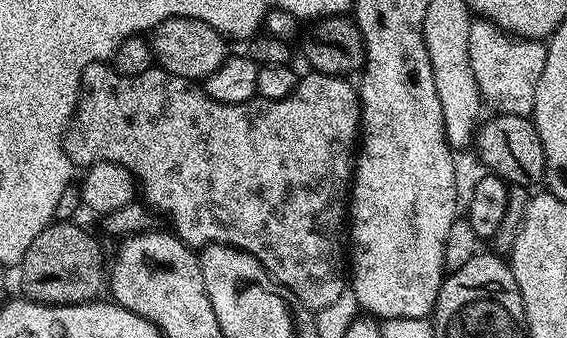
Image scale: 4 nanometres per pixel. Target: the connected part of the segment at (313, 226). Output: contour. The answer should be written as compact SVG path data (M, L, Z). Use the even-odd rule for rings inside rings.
M104 61L102 63L94 63L83 70L83 81L79 92L79 104L75 106L75 113L71 117L67 133L63 137L63 148L71 159L72 164L79 169L86 169L90 167L92 163L116 163L122 167L127 167L129 173L135 176L138 190L141 192L142 202L146 203L148 208L150 208L156 216L162 217L162 215L164 215L164 217L171 222L170 230L179 240L187 244L188 247L192 249L202 249L208 247L210 243L224 243L225 245L236 247L245 253L249 253L267 270L267 272L269 272L272 279L277 280L282 287L287 287L289 293L293 293L293 297L302 307L307 308L307 310L312 313L318 313L324 311L329 305L333 305L333 301L337 301L341 298L349 287L349 239L345 234L345 228L349 223L349 196L351 194L351 184L353 182L353 168L357 162L357 140L361 135L361 108L359 106L358 90L356 90L354 86L350 87L347 83L350 82L348 82L346 78L337 75L307 73L304 79L302 76L302 78L296 82L295 92L284 99L261 99L256 97L249 100L247 103L219 103L213 97L209 97L206 90L204 90L202 86L196 85L192 80L182 79L162 69L152 69L145 73L137 73L136 75L123 75L119 71L116 71L110 62Z

